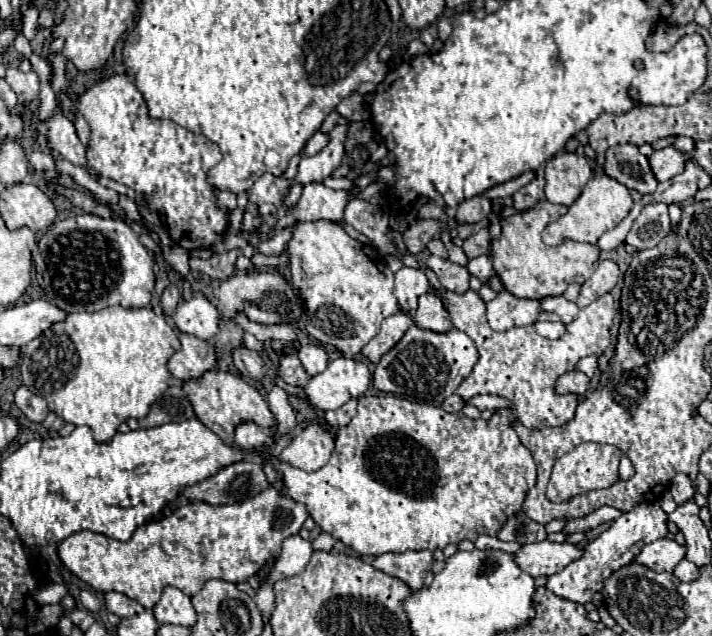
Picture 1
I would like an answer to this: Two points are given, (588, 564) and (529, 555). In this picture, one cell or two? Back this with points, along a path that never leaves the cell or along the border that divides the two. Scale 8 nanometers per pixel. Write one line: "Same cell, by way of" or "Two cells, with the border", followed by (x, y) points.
Two cells, with the border (548, 578), (565, 569), (573, 561), (580, 559), (585, 554), (585, 548)

